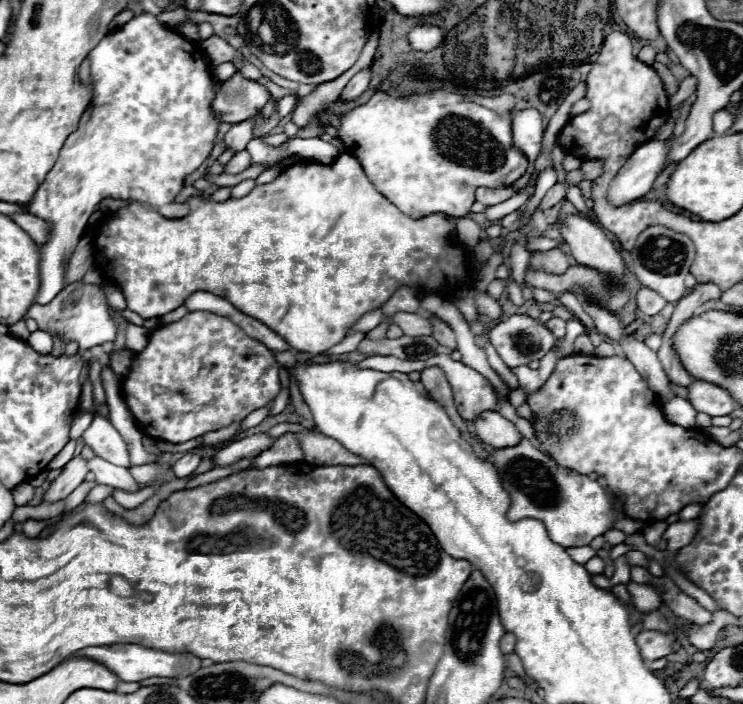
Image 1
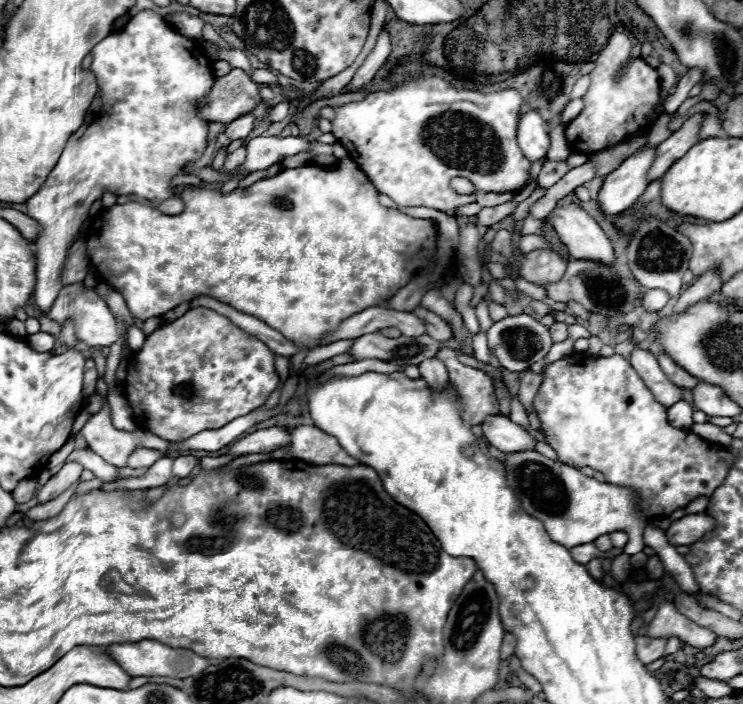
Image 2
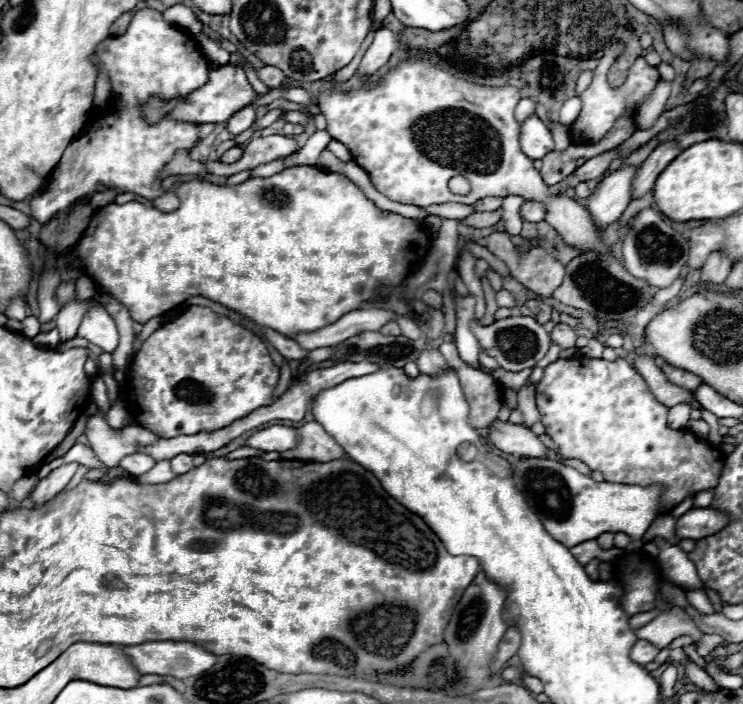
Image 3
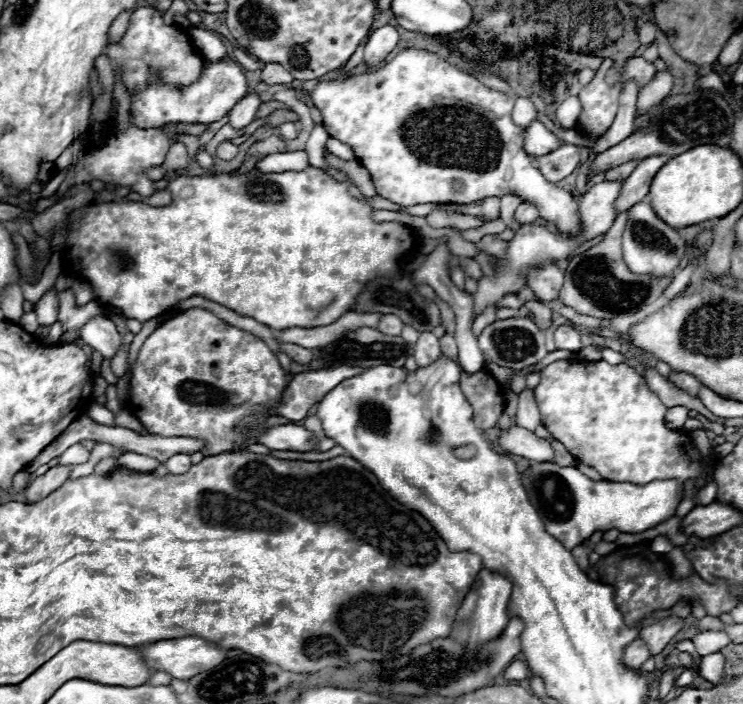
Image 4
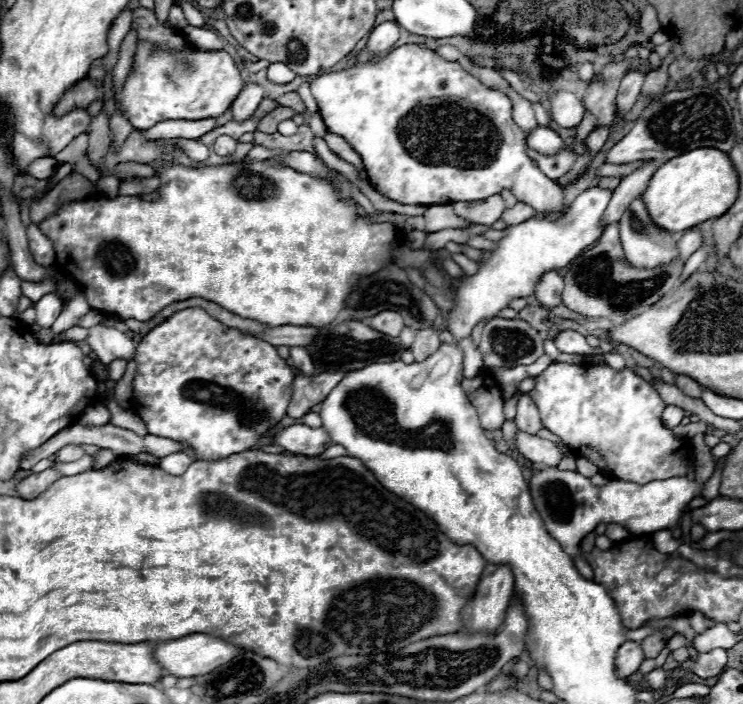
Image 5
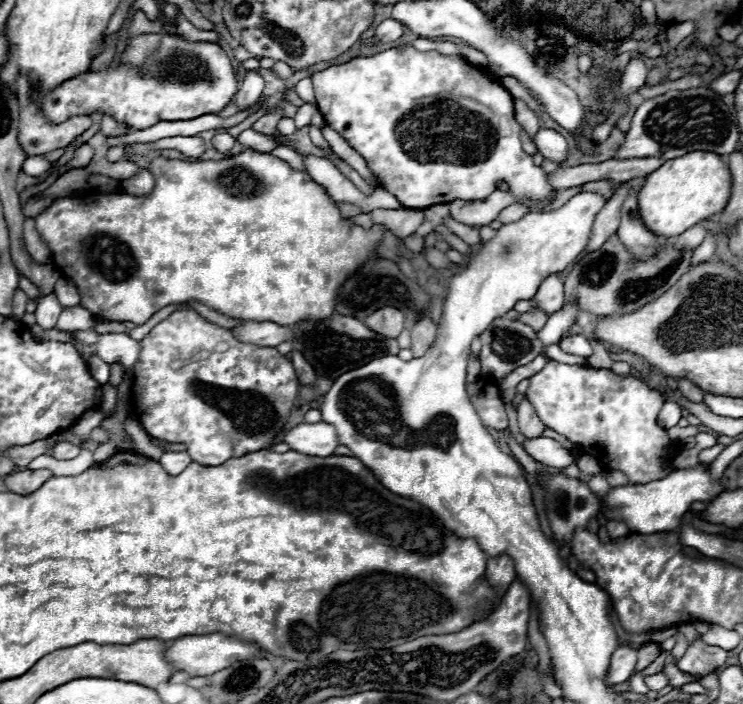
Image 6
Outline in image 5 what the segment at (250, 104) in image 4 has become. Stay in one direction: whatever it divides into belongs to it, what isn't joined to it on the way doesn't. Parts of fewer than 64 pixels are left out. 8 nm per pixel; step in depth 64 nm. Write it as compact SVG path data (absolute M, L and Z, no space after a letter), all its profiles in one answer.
M246 84L244 90L240 92L240 96L234 100L232 104L232 114L234 114L234 122L244 122L248 118L254 116L260 100L264 98L264 90L258 84Z

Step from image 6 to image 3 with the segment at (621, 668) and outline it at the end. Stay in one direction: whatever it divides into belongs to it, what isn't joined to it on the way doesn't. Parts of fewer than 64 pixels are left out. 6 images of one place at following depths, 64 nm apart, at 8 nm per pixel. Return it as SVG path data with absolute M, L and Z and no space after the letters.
M638 640L636 646L632 648L630 658L634 662L638 662L638 664L648 664L648 662L652 662L658 656L658 652L660 652L660 648L656 648L654 644L650 644L648 640Z

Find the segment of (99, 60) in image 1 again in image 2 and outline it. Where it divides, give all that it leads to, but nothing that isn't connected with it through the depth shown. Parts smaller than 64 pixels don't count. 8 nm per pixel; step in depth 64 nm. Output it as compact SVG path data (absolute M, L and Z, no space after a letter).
M142 10L128 20L128 24L98 42L92 48L92 72L98 82L98 94L94 96L92 106L86 112L84 124L78 132L74 132L64 152L48 174L42 188L26 202L28 214L38 220L44 230L36 240L36 292L34 300L40 310L48 310L62 290L60 274L68 250L76 242L76 236L88 218L90 206L102 198L104 192L112 192L116 196L138 196L142 200L150 200L154 206L168 200L174 194L172 178L180 176L184 168L196 164L196 160L204 154L208 146L208 120L200 116L202 100L208 96L214 84L214 72L208 56L202 46L194 40L178 34L160 14L152 10Z

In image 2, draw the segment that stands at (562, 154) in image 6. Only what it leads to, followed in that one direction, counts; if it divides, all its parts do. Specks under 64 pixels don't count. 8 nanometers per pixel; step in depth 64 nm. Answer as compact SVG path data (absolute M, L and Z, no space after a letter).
M536 110L520 114L516 140L518 140L518 146L520 146L522 154L530 162L546 158L546 152L550 148L548 126L546 126L546 122L542 120L542 116Z

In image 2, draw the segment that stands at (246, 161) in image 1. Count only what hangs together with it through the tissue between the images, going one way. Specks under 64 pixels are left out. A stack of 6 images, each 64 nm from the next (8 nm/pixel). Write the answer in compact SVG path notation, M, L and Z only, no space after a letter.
M238 148L238 150L232 152L230 156L226 156L224 168L226 168L226 170L236 170L236 168L240 168L240 166L244 164L244 160L246 160L246 150L244 150L244 148Z

